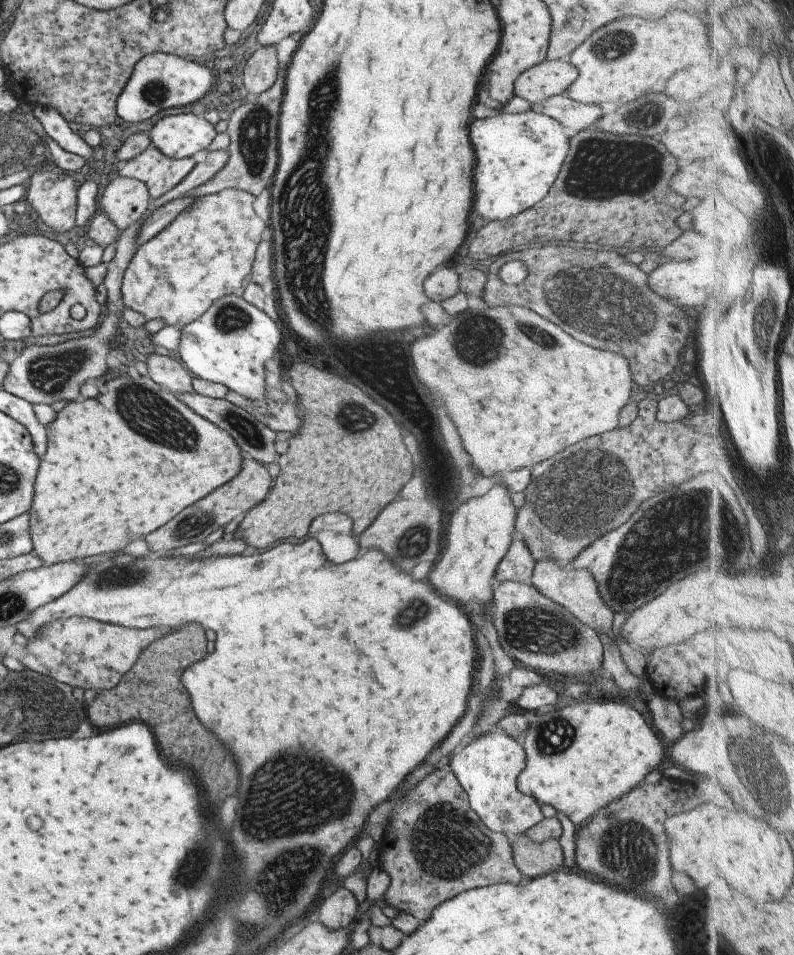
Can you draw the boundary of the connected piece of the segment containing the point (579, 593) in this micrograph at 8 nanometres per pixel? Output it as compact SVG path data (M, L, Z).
M548 558L548 560L540 560L540 562L535 562L534 574L532 574L531 584L534 588L541 592L548 600L564 606L568 612L574 614L574 618L580 622L580 624L588 624L594 634L600 636L600 632L608 634L611 636L612 632L612 619L614 614L612 610L606 606L606 602L602 600L600 592L598 592L598 587L592 574L588 570L576 570L572 568L571 565L562 568L556 564L556 560Z

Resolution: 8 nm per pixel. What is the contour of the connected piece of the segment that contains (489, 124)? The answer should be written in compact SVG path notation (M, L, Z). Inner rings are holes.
M537 110L502 112L470 124L474 146L474 204L472 212L484 220L499 221L532 208L550 192L570 150L570 133L554 118Z

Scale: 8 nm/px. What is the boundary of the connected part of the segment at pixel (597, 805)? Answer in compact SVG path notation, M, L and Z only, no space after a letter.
M580 700L579 704L555 708L548 714L540 714L529 724L524 737L522 743L526 753L526 766L516 779L518 790L535 798L541 805L550 804L558 812L568 816L577 828L585 824L588 818L610 806L614 800L642 785L646 776L664 759L664 747L644 716L621 701Z

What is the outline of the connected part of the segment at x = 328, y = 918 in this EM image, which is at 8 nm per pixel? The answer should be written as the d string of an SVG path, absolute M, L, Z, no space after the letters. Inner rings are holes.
M340 886L320 904L316 920L330 930L334 928L338 930L356 920L359 906L354 894L344 886Z

